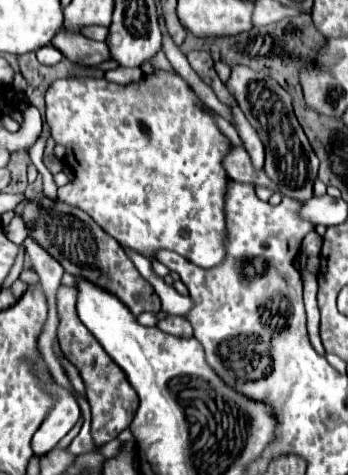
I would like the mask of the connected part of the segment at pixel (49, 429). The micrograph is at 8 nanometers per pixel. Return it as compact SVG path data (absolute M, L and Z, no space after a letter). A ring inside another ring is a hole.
M44 377L46 387L52 389L52 393L58 395L58 403L54 405L52 413L44 419L42 425L33 435L31 447L36 454L36 451L50 451L54 449L54 445L76 425L76 421L80 419L80 407L76 403L76 399L62 389L60 385L50 385L48 377Z

